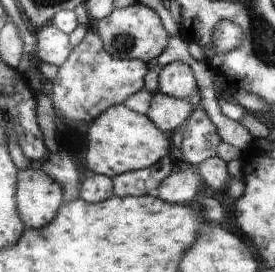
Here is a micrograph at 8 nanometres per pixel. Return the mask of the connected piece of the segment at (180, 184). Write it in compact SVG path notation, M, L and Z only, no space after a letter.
M173 172L162 182L154 193L160 200L177 205L188 205L194 202L204 188L197 172Z

